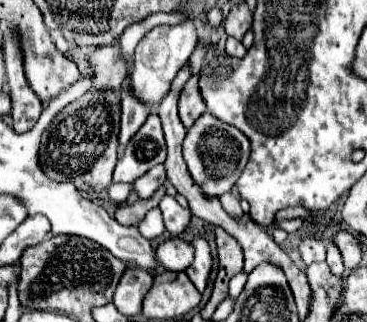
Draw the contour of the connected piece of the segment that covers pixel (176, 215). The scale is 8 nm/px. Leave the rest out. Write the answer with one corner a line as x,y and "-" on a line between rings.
163,197
163,201
159,203
159,209
163,213
163,221
165,221
165,229
171,235
181,235
191,219
191,211
183,209
173,197

